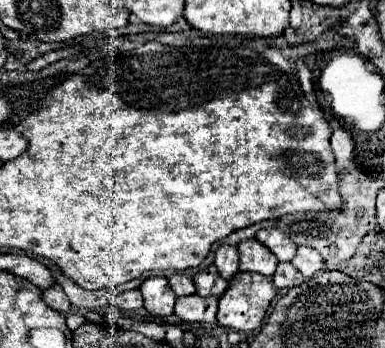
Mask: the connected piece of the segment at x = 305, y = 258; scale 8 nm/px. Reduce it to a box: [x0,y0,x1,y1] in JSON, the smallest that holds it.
[291,245,325,277]

